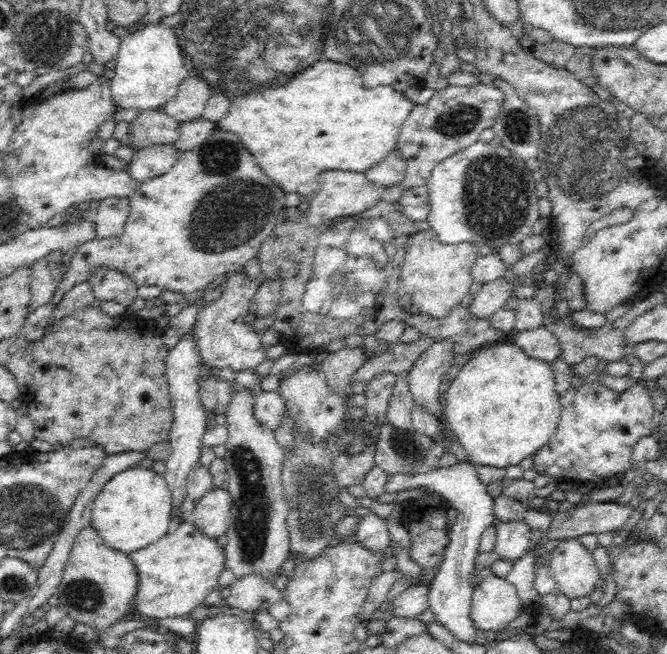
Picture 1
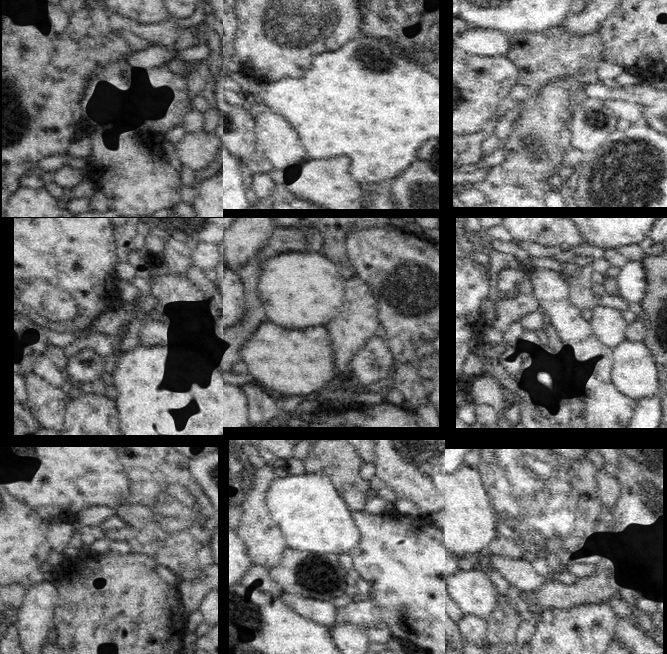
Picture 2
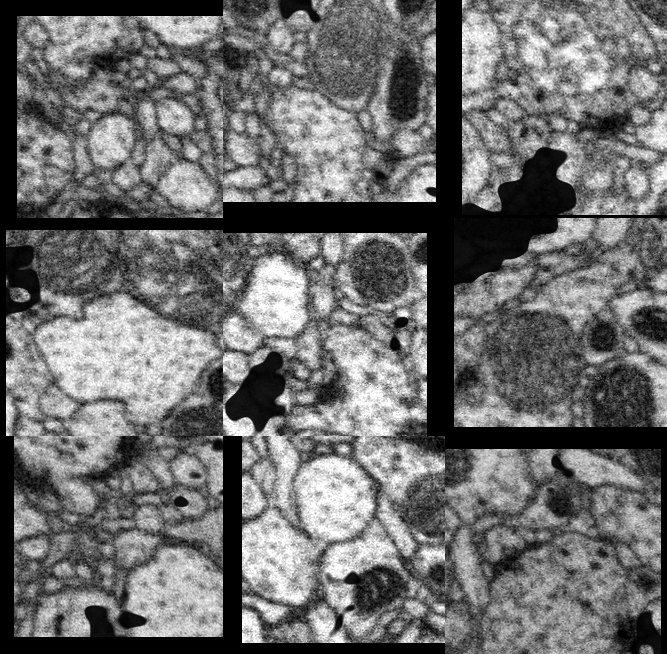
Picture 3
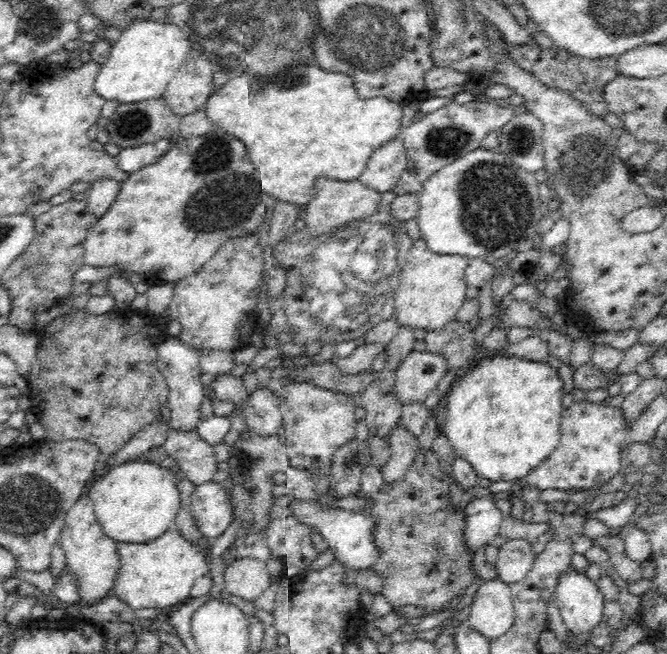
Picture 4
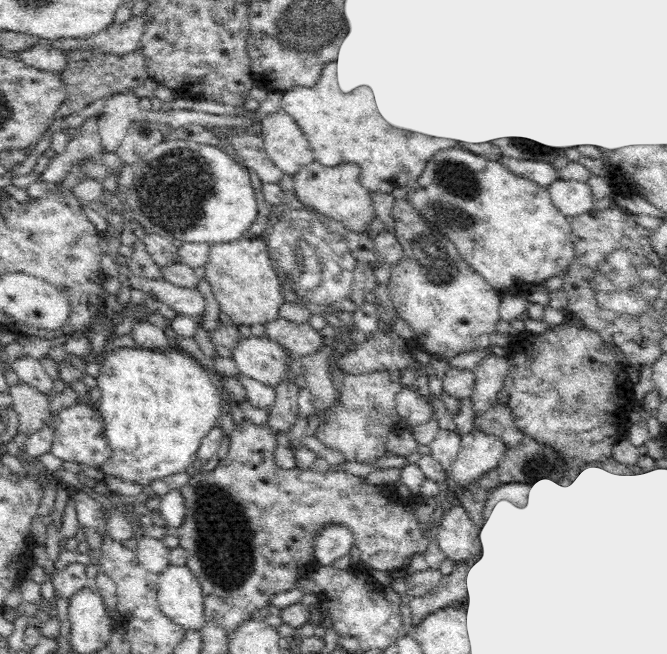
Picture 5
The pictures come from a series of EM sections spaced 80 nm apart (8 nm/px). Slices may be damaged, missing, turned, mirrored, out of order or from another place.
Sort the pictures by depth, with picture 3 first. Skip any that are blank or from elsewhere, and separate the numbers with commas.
3, 1, 4, 2, 5

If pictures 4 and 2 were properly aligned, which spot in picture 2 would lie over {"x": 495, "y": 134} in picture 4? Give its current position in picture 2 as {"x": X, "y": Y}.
{"x": 624, "y": 111}

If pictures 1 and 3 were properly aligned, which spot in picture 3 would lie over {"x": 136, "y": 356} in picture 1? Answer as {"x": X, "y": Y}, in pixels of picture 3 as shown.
{"x": 523, "y": 587}

